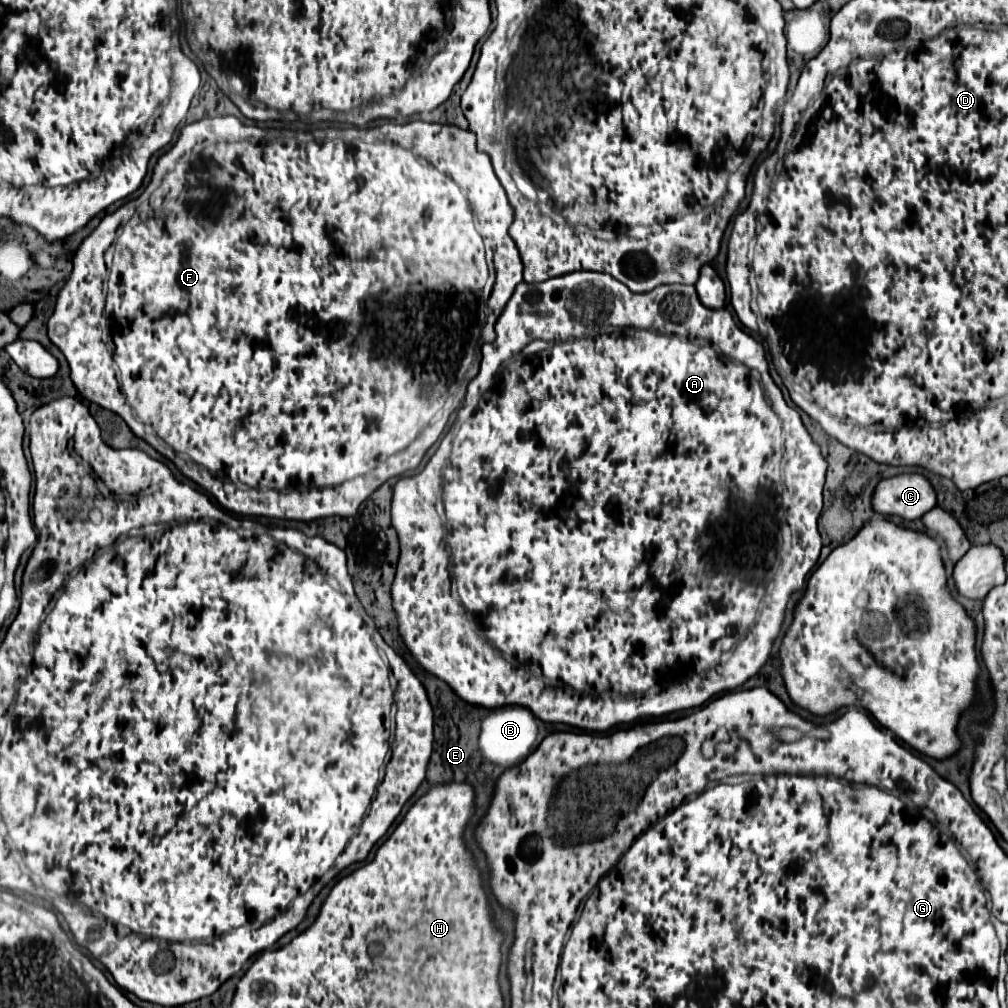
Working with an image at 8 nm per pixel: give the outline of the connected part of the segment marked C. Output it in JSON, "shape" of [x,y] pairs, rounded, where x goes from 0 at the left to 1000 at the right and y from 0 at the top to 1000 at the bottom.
{"shape":[[[914,470],[886,472],[870,480],[864,504],[876,512],[910,516],[928,504],[928,486]]]}

